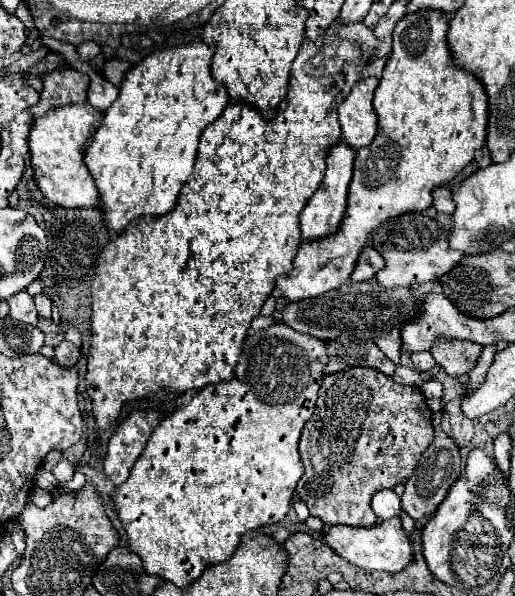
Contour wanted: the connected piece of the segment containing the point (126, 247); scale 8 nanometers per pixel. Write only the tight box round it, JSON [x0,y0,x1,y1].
[86,22,376,430]

